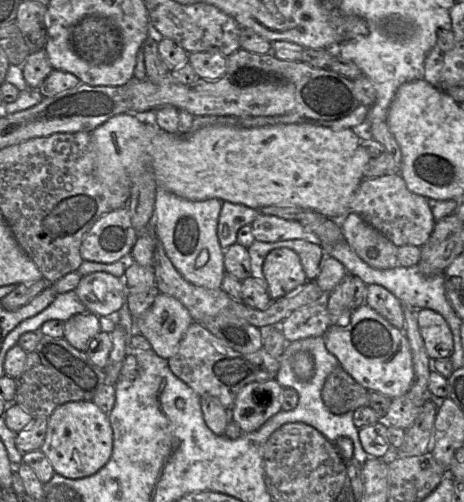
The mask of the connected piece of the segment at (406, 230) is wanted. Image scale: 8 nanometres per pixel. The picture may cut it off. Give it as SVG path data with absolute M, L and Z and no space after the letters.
M399 173L363 179L350 201L349 208L396 247L422 247L430 238L436 223L427 198L409 191Z

